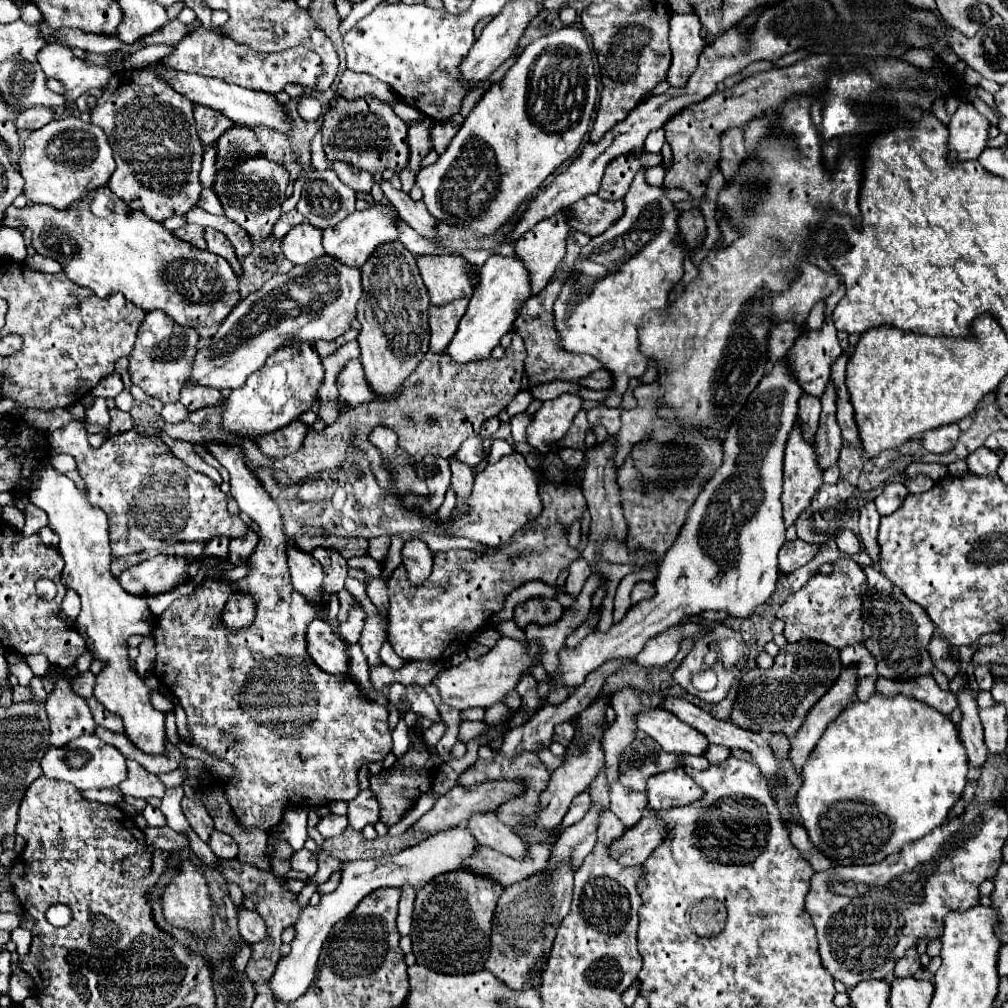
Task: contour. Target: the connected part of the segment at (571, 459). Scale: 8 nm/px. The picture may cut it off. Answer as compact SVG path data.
M560 451L560 457L562 457L566 467L578 467L584 461L582 451Z

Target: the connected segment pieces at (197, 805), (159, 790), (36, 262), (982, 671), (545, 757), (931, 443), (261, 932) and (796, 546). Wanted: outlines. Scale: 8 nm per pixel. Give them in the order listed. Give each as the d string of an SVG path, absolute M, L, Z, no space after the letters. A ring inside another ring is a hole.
M182 799L182 811L184 811L188 823L192 825L192 829L198 833L198 837L208 843L209 837L212 831L214 831L214 821L208 815L206 807L200 801Z
M128 759L128 777L120 783L120 791L124 795L130 797L140 797L140 799L150 799L150 797L158 797L162 799L166 789L162 785L162 781L148 773L138 761Z
M32 255L32 257L26 257L26 259L24 259L24 265L34 267L36 271L42 271L42 273L58 273L58 271L62 271L60 263L56 263L54 259L42 257L42 255Z
M978 665L974 669L974 679L978 683L980 689L990 689L992 683L994 683L994 675L992 675L992 665Z
M538 747L538 751L536 751L536 755L540 757L540 761L546 765L546 769L548 769L548 773L552 773L556 767L560 767L560 761L562 761L562 757L556 757L556 755L552 755L550 753L550 749L546 749L546 747Z
M952 423L952 425L944 425L932 431L926 431L922 443L930 453L946 453L956 445L958 437L960 437L960 429L956 423Z
M248 909L238 911L238 929L240 929L240 935L242 935L250 945L260 943L260 941L268 935L264 919L262 919L256 911L248 911Z
M802 539L786 541L782 545L782 557L778 557L780 567L784 573L792 573L814 559L820 547L812 547L810 543L802 543Z

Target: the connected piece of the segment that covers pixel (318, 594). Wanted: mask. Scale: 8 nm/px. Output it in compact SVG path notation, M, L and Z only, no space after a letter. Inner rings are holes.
M288 543L288 567L290 567L290 575L292 575L292 585L296 591L300 591L300 595L304 595L308 599L308 603L312 603L316 609L324 611L328 607L326 591L324 591L324 571L322 565L304 551L298 551L298 547L294 547L294 543Z

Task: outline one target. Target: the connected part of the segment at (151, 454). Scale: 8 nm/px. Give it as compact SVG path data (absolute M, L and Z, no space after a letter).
M72 421L50 435L50 445L56 453L70 453L76 459L90 501L106 511L114 557L146 551L148 537L164 543L208 543L218 535L234 539L248 533L246 523L226 511L226 493L222 493L210 477L196 473L184 461L170 455L160 437L136 435L136 431L130 429L106 437L106 441L94 449L86 439L84 425Z

